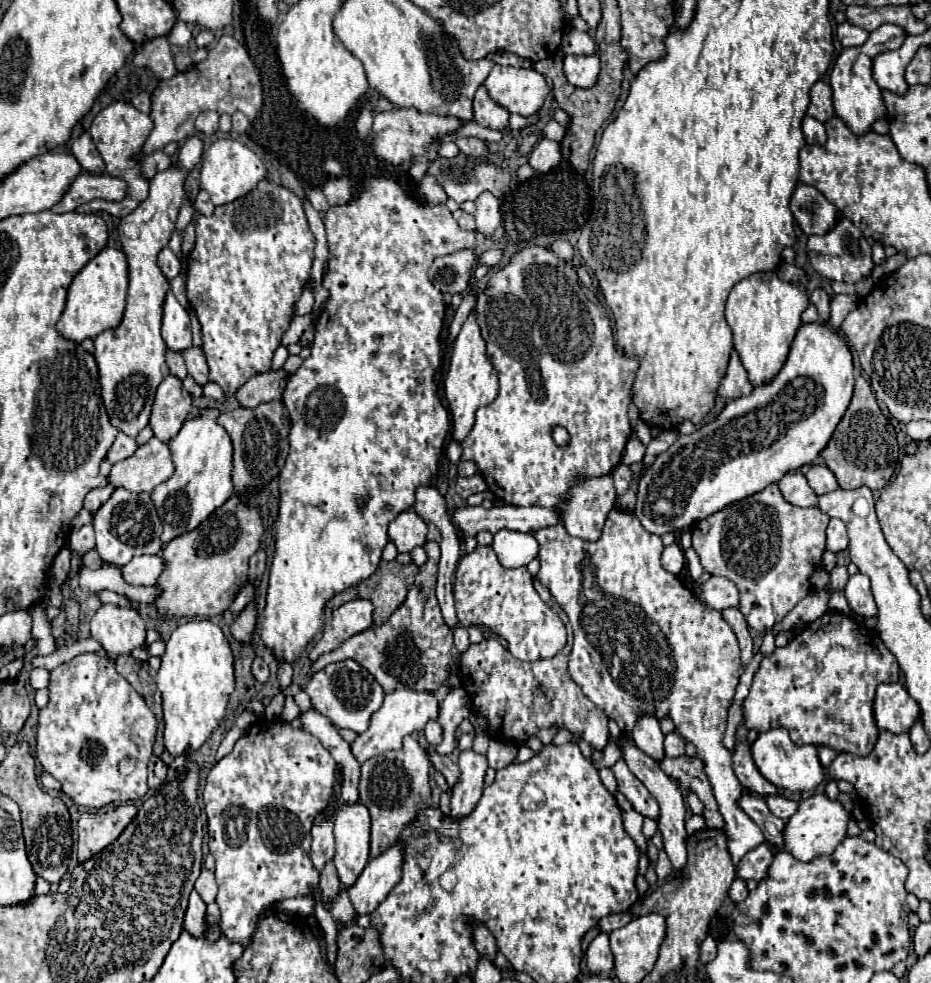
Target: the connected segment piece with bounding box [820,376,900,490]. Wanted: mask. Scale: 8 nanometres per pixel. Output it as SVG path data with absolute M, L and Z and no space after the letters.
M856 378L852 402L842 422L838 424L834 438L828 442L826 450L822 450L820 456L824 458L826 466L834 472L840 488L844 490L856 490L862 486L868 486L870 490L882 490L894 478L900 462L896 432L890 420L882 414L866 378Z

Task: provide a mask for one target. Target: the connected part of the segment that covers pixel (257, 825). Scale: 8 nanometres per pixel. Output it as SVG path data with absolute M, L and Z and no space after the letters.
M280 720L256 722L236 742L234 750L216 762L216 766L210 770L204 786L204 810L208 814L210 828L210 854L216 858L216 904L220 908L222 932L230 942L246 946L252 940L258 916L266 906L298 896L314 898L342 926L356 922L358 914L352 908L346 890L338 892L334 904L328 904L324 900L320 890L320 872L310 860L310 828L314 824L314 818L328 806L334 782L336 762L330 752L318 742L318 738L306 734L302 728L294 730L288 722Z

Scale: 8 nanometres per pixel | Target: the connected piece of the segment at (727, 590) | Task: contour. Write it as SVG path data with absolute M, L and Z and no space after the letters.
M712 576L704 584L700 584L696 590L696 596L702 604L706 604L712 610L724 610L730 606L738 606L736 586L722 576Z

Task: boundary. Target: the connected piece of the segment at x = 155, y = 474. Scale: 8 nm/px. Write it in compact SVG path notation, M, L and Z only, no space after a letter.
M152 436L130 458L112 466L108 482L114 488L126 488L128 492L152 492L172 474L174 464L170 458L168 444Z

